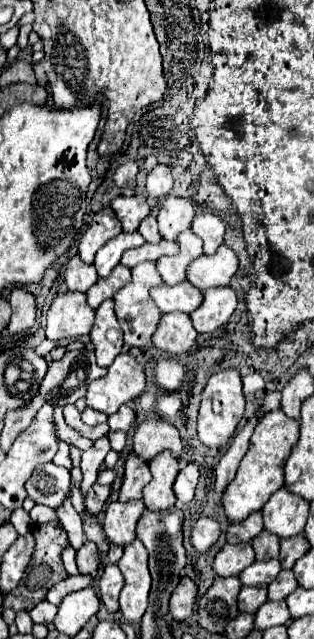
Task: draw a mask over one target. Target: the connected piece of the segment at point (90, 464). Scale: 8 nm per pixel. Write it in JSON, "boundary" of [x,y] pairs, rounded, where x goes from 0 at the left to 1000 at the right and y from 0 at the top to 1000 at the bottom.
{"boundary":[[[338,681],[303,690],[290,701],[261,707],[255,728],[264,742],[258,770],[268,781],[287,762],[309,753],[315,729],[331,721],[347,704],[354,704],[354,700]]]}

